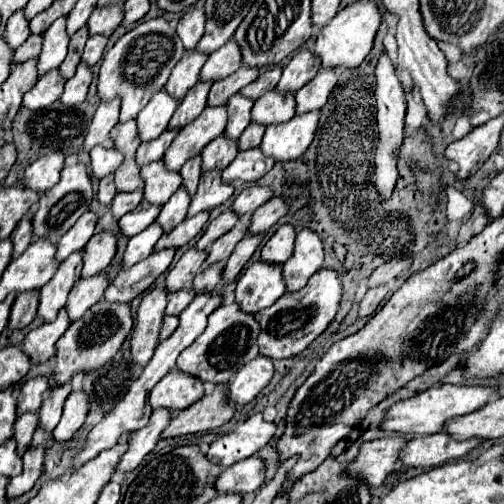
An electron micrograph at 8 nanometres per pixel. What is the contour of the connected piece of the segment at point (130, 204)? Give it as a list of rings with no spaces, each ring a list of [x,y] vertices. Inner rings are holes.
[[[142,189],[138,191],[132,191],[132,193],[118,193],[112,201],[112,215],[116,219],[120,219],[122,215],[126,215],[128,211],[136,209],[138,203],[142,201]]]

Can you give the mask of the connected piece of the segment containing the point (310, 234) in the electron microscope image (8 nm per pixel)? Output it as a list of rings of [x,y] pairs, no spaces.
[[[310,229],[298,231],[294,255],[284,263],[282,271],[286,293],[300,291],[306,285],[306,281],[322,267],[322,261],[324,249],[320,237]]]

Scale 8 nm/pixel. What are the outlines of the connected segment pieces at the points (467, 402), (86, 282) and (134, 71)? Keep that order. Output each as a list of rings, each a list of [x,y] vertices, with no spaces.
[[[432,385],[426,391],[418,393],[416,397],[410,399],[402,399],[398,403],[394,403],[388,411],[386,417],[380,425],[380,429],[386,433],[402,433],[402,435],[434,435],[438,431],[442,431],[444,421],[452,419],[452,417],[462,417],[468,415],[476,409],[480,409],[482,405],[488,403],[490,395],[496,393],[494,387],[464,387],[464,385]]]
[[[96,273],[92,277],[80,277],[74,283],[74,287],[68,295],[68,303],[66,303],[70,319],[72,321],[80,319],[88,311],[88,307],[98,303],[98,299],[102,297],[106,285],[108,285],[106,273]]]
[[[164,17],[144,21],[126,35],[122,35],[116,41],[116,45],[104,53],[98,75],[98,95],[102,97],[102,101],[120,95],[122,97],[120,121],[134,119],[140,113],[140,109],[150,101],[152,93],[166,85],[168,75],[180,61],[182,53],[184,47],[180,37],[176,35],[176,29]]]

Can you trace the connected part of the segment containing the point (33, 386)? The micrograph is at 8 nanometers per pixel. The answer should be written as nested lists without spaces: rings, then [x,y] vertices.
[[[40,375],[34,379],[28,379],[22,387],[20,387],[20,395],[18,395],[18,415],[26,413],[26,411],[38,411],[42,405],[42,395],[46,393],[46,389],[50,387],[48,377]]]

